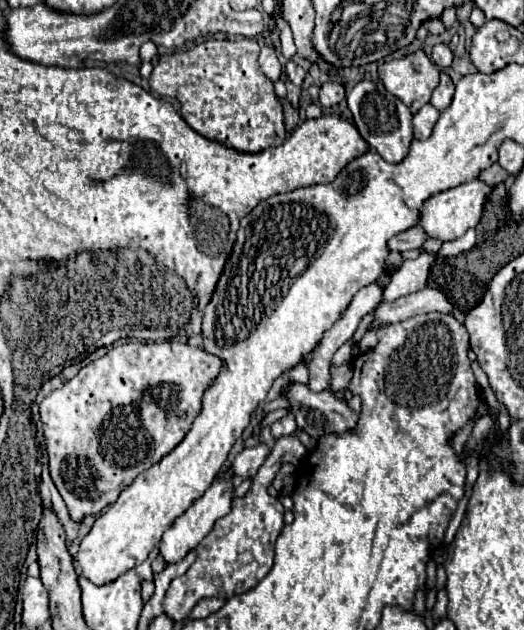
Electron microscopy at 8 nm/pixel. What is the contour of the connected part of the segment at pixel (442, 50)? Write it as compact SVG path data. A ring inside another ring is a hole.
M437 44L437 46L433 46L431 60L433 60L439 68L447 68L447 66L451 66L453 54L451 54L451 50L449 50L447 44Z

